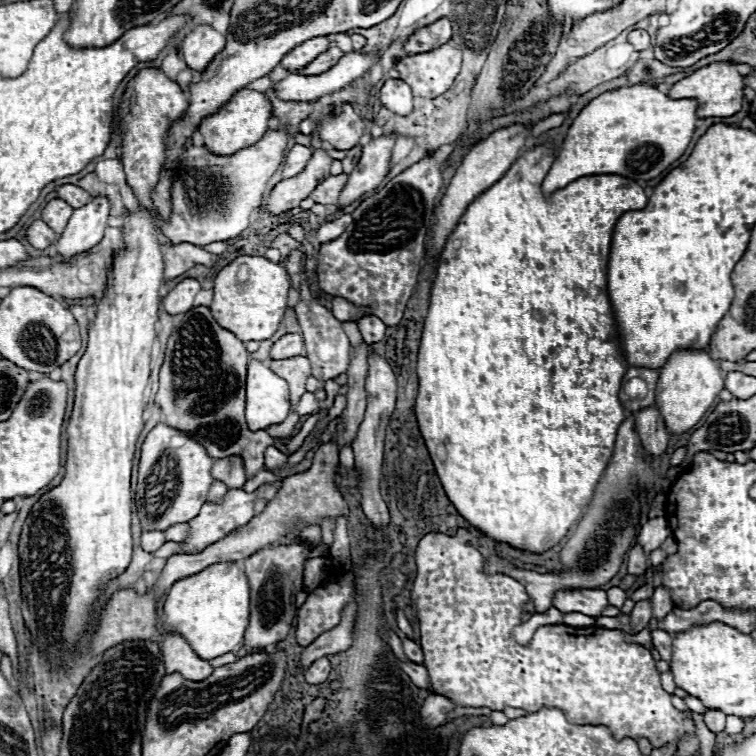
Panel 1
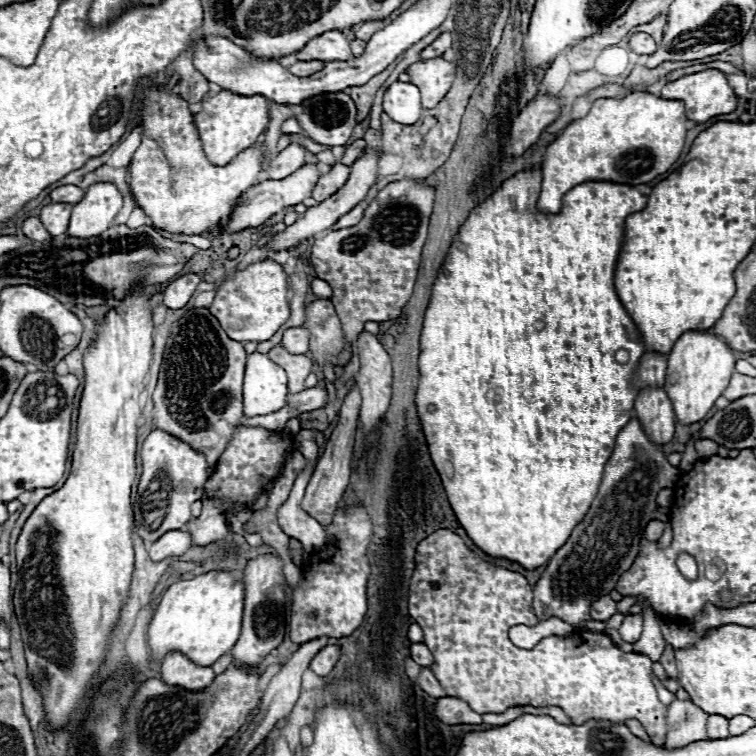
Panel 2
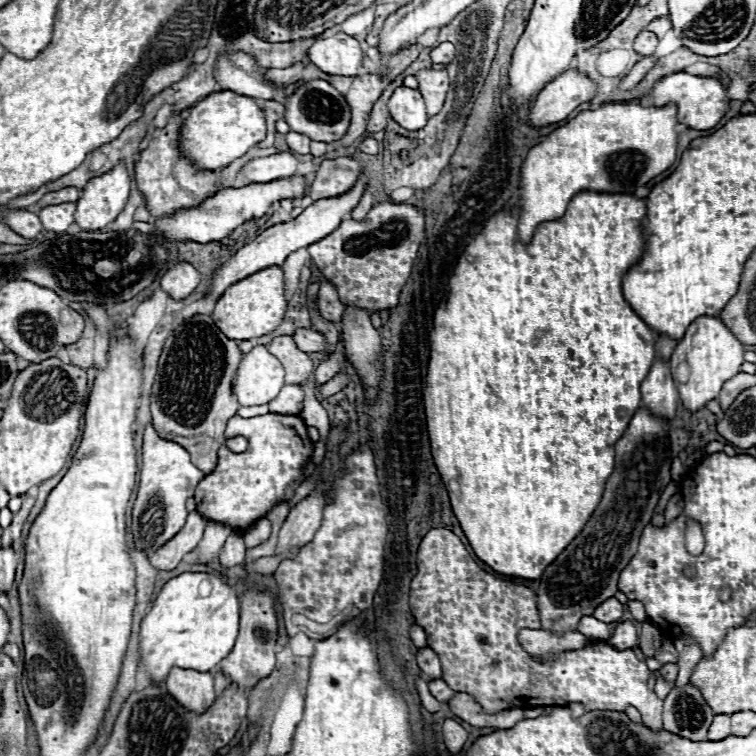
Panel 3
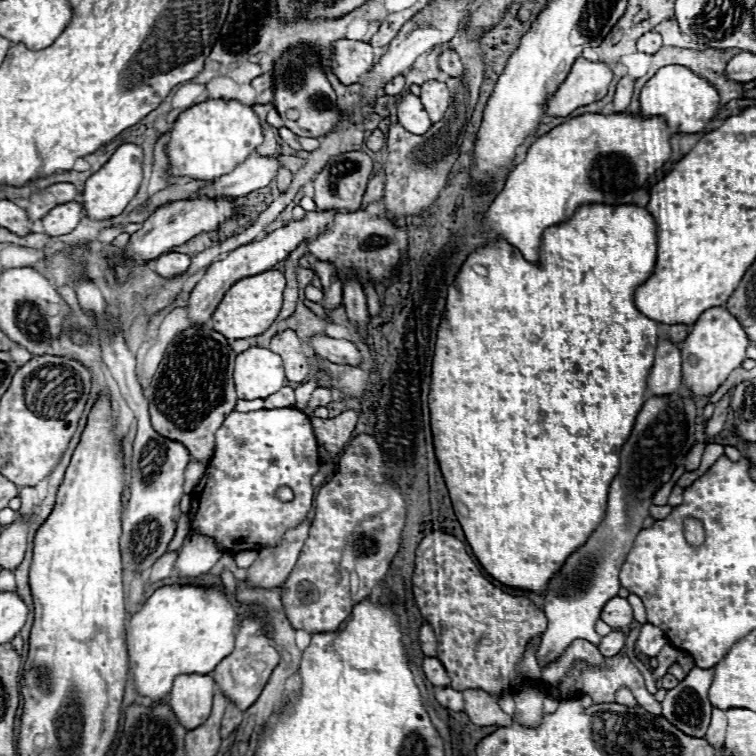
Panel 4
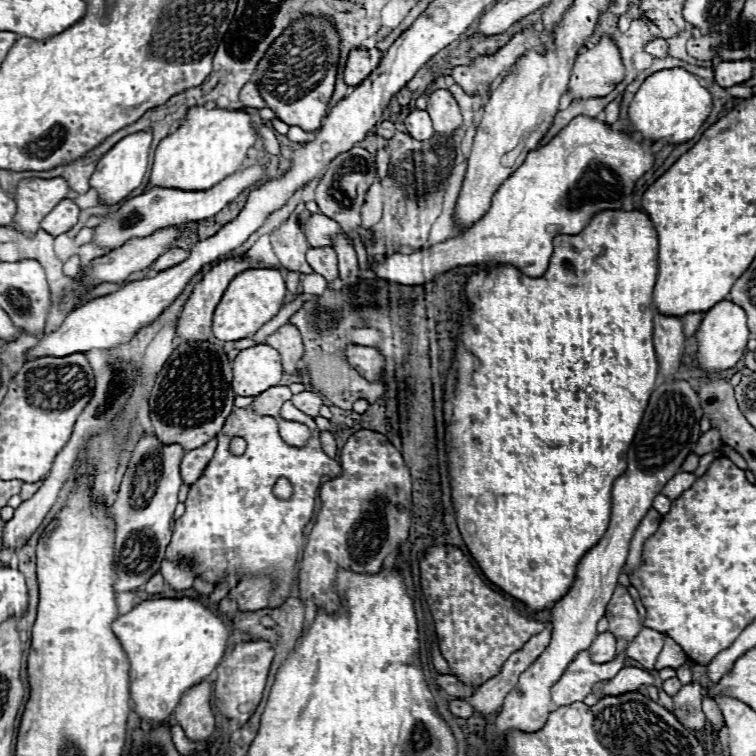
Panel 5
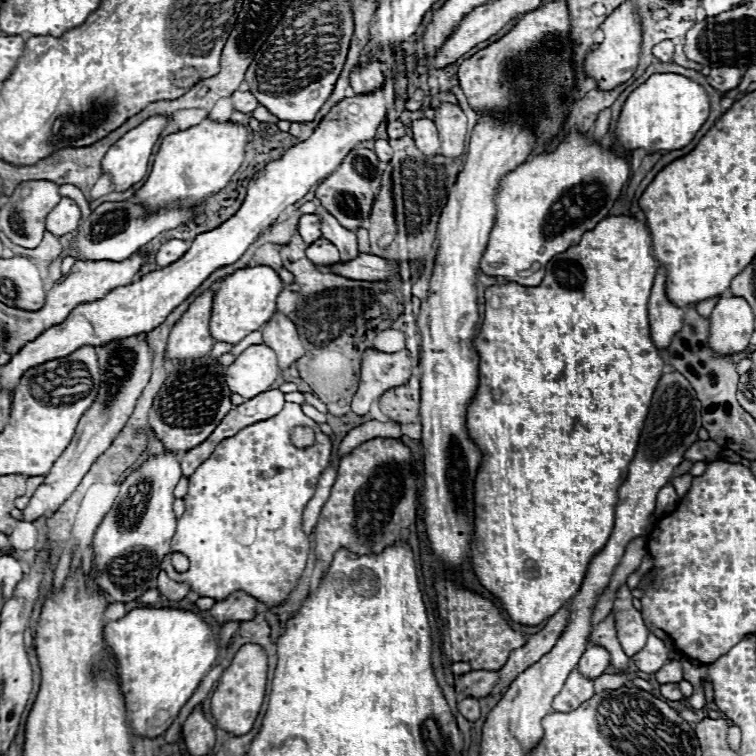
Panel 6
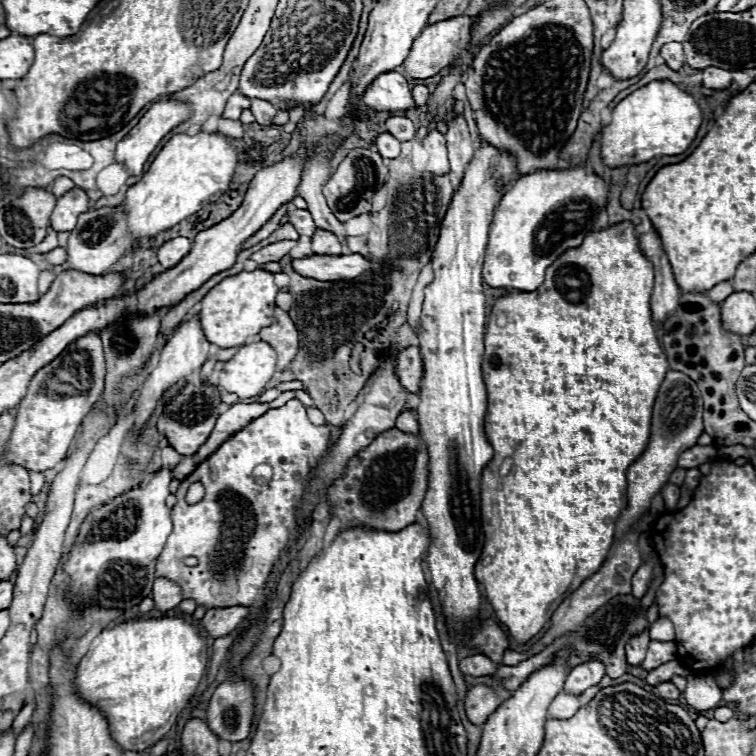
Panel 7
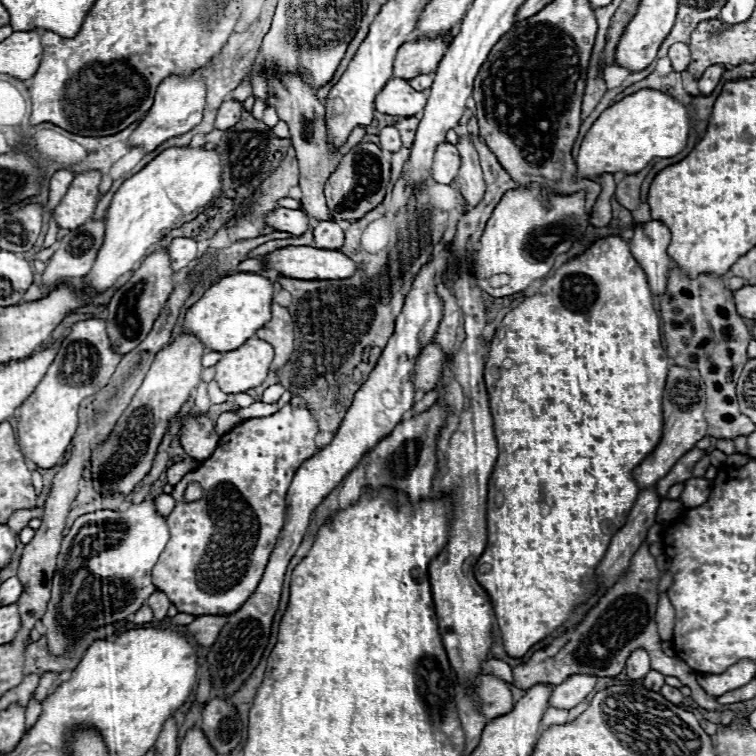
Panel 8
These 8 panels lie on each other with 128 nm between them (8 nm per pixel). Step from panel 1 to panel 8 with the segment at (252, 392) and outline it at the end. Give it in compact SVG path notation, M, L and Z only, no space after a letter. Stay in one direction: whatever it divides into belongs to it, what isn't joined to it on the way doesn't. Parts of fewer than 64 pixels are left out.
M250 338L236 350L226 352L214 366L214 382L226 394L248 392L268 376L274 348L266 340Z

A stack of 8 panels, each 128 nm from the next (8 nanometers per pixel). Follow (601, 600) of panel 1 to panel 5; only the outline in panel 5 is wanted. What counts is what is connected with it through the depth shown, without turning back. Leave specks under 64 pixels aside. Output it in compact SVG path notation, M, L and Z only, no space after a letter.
M622 584L616 586L614 596L608 602L606 618L610 620L610 632L618 640L624 640L624 642L632 642L638 636L638 632L642 630L640 616L638 616L638 610L634 606L634 600L628 594L626 586L622 586Z

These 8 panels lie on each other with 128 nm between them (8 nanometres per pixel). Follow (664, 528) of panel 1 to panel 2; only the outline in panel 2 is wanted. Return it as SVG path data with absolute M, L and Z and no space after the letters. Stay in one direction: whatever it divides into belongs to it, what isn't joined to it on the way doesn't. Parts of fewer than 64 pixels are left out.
M650 520L650 524L647 524L646 530L644 530L644 538L648 540L658 540L664 532L664 522L660 520Z

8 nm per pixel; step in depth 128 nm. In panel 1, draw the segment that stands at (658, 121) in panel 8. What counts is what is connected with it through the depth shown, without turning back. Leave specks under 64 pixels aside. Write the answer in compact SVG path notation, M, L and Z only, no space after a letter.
M712 62L708 66L702 66L700 70L692 72L690 76L682 78L676 82L668 96L674 100L680 98L694 98L698 100L698 110L696 114L700 118L710 118L710 116L732 116L740 110L742 106L742 90L744 90L744 76L736 70L736 62Z

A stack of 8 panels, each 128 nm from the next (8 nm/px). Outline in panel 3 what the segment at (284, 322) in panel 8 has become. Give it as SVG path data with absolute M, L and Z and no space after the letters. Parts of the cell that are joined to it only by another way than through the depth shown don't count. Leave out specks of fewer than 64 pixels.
M276 336L268 344L268 350L282 362L286 370L286 384L304 384L310 378L314 370L312 360L306 352L298 350L292 336Z

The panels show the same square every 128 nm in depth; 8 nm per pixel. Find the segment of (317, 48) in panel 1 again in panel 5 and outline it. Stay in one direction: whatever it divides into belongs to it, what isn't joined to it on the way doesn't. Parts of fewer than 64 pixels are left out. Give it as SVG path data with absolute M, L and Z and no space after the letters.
M378 48L374 50L354 50L348 56L348 64L344 70L344 82L348 86L358 86L362 84L380 64L382 52Z

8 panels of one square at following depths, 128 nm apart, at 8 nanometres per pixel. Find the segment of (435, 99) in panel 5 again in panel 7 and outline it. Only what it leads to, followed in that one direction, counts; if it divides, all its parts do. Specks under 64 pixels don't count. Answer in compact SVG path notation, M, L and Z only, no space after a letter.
M454 116L448 120L448 132L446 132L446 146L448 146L448 158L450 158L450 174L454 176L454 182L460 184L466 172L466 166L474 158L474 146L472 138L468 134L466 120L462 116Z

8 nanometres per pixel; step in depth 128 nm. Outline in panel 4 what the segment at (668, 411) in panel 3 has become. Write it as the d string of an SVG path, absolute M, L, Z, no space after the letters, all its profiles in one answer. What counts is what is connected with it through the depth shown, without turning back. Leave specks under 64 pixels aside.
M668 338L658 340L656 360L648 376L648 394L672 394L678 390L682 378L682 358L680 348Z

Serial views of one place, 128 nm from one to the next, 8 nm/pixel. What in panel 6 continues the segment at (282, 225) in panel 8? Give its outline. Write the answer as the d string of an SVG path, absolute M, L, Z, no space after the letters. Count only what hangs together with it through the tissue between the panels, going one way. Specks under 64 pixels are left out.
M302 214L300 222L298 222L298 232L306 244L312 244L314 240L318 240L318 236L322 236L318 216L316 214Z

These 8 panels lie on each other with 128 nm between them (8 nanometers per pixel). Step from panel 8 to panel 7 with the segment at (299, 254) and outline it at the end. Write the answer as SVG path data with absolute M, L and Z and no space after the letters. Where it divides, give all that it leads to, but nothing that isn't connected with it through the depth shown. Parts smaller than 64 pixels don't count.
M310 254L306 258L294 258L292 260L292 268L306 278L316 278L316 280L352 280L356 276L360 276L362 272L366 272L370 266L370 262L360 256L360 254Z

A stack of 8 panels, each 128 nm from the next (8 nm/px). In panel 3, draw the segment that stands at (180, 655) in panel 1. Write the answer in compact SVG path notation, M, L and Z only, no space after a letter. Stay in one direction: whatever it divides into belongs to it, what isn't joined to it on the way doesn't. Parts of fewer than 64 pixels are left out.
M172 668L166 678L166 688L182 708L194 714L206 712L216 698L214 676L210 672Z

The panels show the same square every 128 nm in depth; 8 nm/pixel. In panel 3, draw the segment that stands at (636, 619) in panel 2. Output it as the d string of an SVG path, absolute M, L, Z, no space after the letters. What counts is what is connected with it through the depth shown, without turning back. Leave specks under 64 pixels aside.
M622 622L614 630L614 634L606 640L606 644L610 644L616 650L628 650L628 648L636 646L636 640L638 640L636 626L632 622Z

